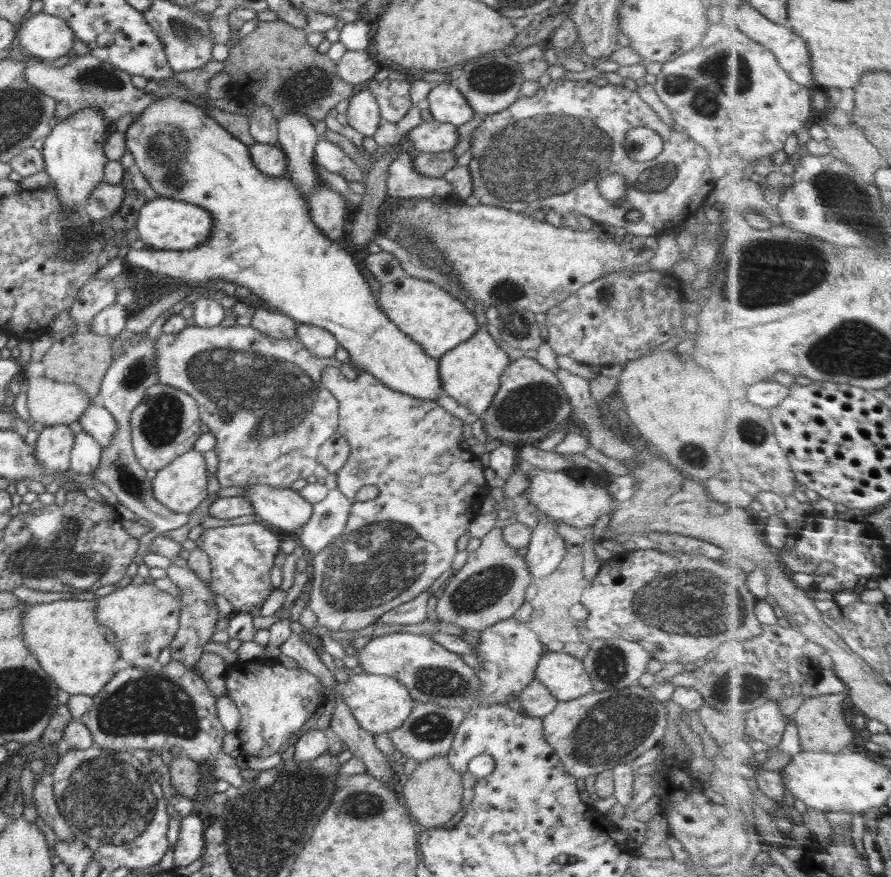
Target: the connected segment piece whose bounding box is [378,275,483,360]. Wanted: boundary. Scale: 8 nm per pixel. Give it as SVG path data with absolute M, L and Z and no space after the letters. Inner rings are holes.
M404 276L400 280L382 285L382 290L378 292L378 306L384 314L394 322L396 326L407 334L416 344L422 346L422 351L426 356L439 360L444 354L450 352L454 346L458 346L461 342L466 342L473 334L483 328L483 325L477 320L464 303L452 297L441 286L426 280L419 280L410 276Z

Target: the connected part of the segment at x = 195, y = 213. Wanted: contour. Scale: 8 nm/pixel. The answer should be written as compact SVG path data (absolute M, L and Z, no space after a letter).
M158 197L149 200L140 210L136 229L140 241L159 250L194 250L208 242L214 219L208 211L187 202Z

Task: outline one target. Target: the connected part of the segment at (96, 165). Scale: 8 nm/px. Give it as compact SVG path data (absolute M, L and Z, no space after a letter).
M87 106L70 118L56 121L45 137L42 154L45 169L55 186L57 197L64 209L79 211L96 187L105 180L104 169L109 159L104 155L106 137L113 130L95 106Z

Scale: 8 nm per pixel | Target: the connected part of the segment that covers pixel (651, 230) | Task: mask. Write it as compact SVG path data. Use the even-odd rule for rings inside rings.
M576 77L570 79L552 79L546 86L539 87L534 96L522 97L516 99L506 110L496 114L485 115L482 124L471 132L471 145L469 148L472 152L472 159L469 163L468 170L472 179L472 190L480 203L498 206L516 213L531 216L534 210L540 209L543 212L550 210L555 211L560 216L566 216L569 213L579 213L588 216L595 224L601 223L610 227L624 228L628 233L637 236L659 236L667 234L671 231L679 231L683 229L683 224L690 216L703 216L707 212L716 211L719 207L719 199L721 197L722 184L712 178L712 171L709 166L708 151L694 142L685 132L676 131L672 126L664 123L658 114L645 101L640 99L636 91L626 89L623 84L614 85L609 82L586 81ZM618 172L623 174L628 180L628 194L618 204L608 202L604 197L600 196L598 183L602 176ZM630 210L637 210L642 214L642 220L637 224L626 222L625 215Z

